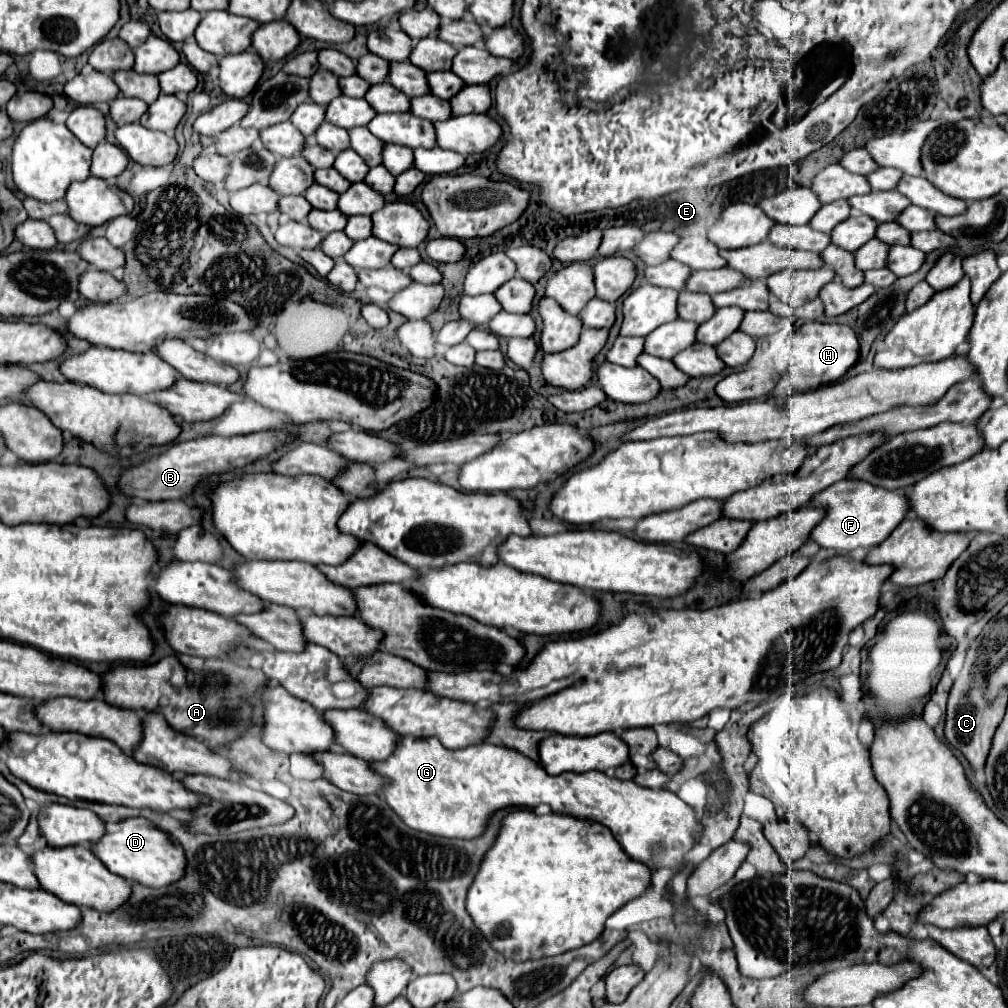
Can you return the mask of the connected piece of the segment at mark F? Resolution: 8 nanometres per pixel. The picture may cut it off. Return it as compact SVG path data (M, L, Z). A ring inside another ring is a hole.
M844 478L832 484L824 492L816 494L814 500L826 508L826 518L812 530L810 538L822 548L832 548L836 552L850 552L860 546L878 546L910 512L910 502L904 492L890 492L876 488L870 482L856 482L854 478Z

